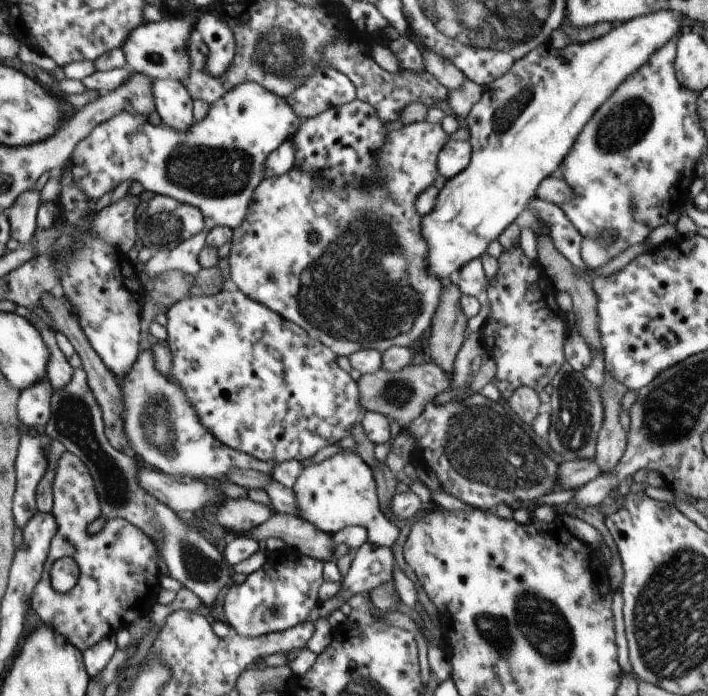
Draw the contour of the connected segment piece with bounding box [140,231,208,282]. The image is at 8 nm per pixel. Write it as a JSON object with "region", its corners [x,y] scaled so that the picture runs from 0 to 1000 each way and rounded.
{"region":[[[282,332],[243,359],[223,361],[216,365],[215,371],[205,378],[206,389],[199,391],[199,402],[203,405],[219,402],[226,392],[244,388],[278,395],[285,385],[280,378],[280,364],[290,352],[291,336],[294,335]]]}

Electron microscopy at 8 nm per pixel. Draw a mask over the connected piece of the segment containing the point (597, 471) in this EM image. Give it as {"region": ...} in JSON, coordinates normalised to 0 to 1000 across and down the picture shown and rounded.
{"region":[[[839,659],[799,661],[790,667],[787,704],[809,703],[823,698],[852,680],[849,670]]]}

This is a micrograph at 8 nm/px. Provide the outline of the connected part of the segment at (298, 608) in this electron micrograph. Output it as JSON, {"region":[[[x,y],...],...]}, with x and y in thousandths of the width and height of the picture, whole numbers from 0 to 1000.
{"region":[[[414,790],[380,792],[377,807],[360,822],[352,825],[342,839],[329,839],[316,856],[314,871],[321,897],[335,909],[350,917],[364,917],[379,909],[403,907],[434,891],[438,878],[446,874],[452,862],[449,845],[459,835],[456,832],[458,807],[435,797],[424,797]]]}

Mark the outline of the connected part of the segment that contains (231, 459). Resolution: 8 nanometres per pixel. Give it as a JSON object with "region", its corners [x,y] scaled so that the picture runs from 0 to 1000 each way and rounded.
{"region":[[[203,501],[185,532],[167,542],[167,552],[175,582],[174,622],[181,631],[182,649],[195,652],[215,674],[251,690],[302,687],[318,691],[328,674],[356,674],[379,681],[388,674],[390,662],[369,662],[314,638],[287,611],[261,560],[220,532],[212,501]]]}

